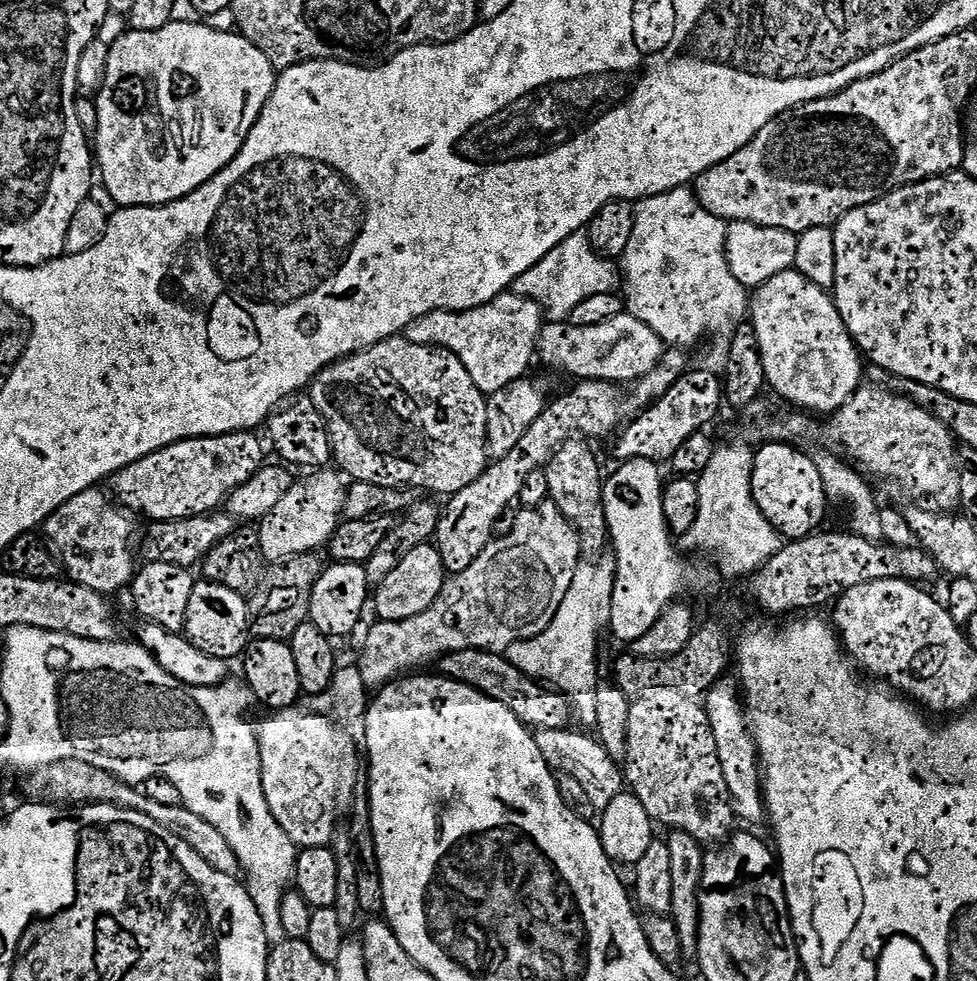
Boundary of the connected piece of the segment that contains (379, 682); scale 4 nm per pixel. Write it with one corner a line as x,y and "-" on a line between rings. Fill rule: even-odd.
506,534
493,539
466,570
445,579
438,598
422,614
405,620
380,620
369,630
358,661
365,686
379,690
419,669
419,664
439,661
454,650
507,653
514,642
534,638
554,622
554,614
566,598
556,588
556,578
540,556
528,554
526,548
520,550
508,542

